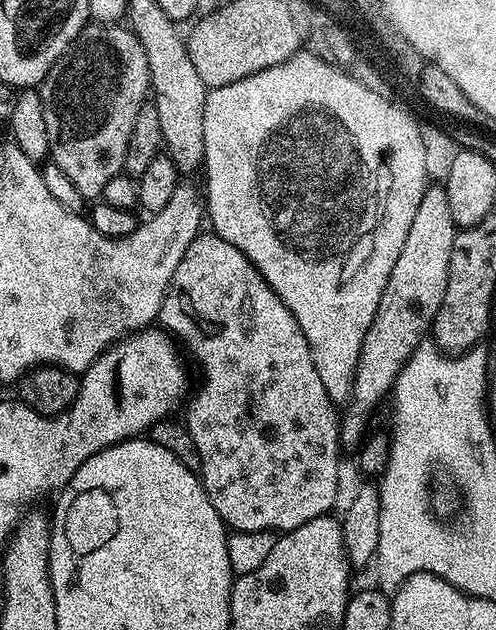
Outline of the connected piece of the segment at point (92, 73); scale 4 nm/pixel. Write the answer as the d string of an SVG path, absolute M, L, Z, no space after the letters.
M92 22L75 38L71 48L49 69L37 90L43 112L47 115L47 128L51 142L50 158L60 167L83 195L84 200L100 198L113 177L124 170L125 153L129 149L129 133L137 121L137 109L149 99L151 74L149 61L141 41L130 26L119 23Z

